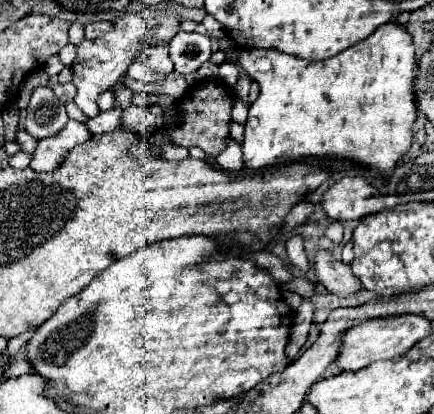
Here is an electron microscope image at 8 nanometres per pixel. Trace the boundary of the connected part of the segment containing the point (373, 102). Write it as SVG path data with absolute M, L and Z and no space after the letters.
M388 22L366 40L356 42L342 54L328 60L300 60L278 50L238 50L236 62L260 84L260 96L252 102L246 136L242 142L244 168L260 170L268 166L282 166L298 162L304 156L316 158L344 158L370 170L370 182L384 186L394 174L400 158L410 150L416 122L416 98L414 98L414 44L404 26Z

